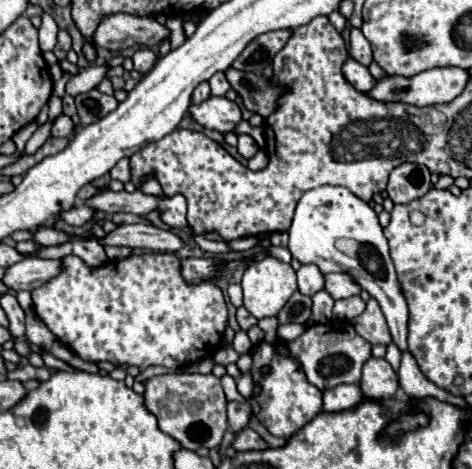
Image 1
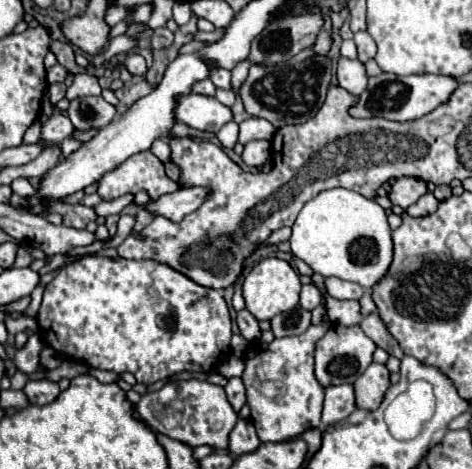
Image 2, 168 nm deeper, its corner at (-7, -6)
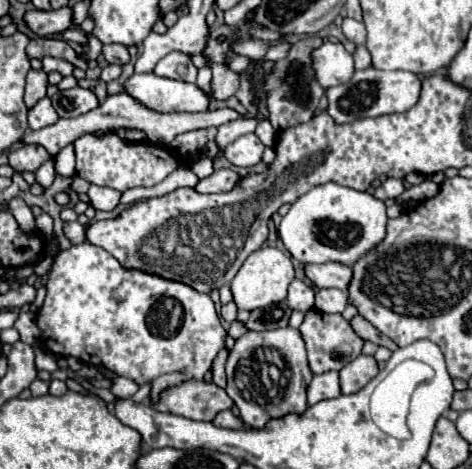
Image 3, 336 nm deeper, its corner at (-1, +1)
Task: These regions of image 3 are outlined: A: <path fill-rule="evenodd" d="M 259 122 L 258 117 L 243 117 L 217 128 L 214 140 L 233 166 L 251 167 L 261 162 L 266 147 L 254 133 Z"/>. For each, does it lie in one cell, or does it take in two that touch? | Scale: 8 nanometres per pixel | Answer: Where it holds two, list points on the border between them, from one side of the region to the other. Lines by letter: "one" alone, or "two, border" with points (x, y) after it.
A: two, border (253, 133), (240, 135), (222, 152)

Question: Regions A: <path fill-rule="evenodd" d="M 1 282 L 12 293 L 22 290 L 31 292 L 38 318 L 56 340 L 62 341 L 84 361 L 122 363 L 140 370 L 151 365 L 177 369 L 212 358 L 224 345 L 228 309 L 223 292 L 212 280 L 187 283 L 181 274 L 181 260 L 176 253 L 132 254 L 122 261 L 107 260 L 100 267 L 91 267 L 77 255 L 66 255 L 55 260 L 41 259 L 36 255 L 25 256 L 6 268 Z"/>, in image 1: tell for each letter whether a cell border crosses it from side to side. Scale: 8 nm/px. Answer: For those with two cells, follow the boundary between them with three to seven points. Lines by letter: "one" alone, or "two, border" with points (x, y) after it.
A: two, border (61, 259), (59, 271), (31, 292)

